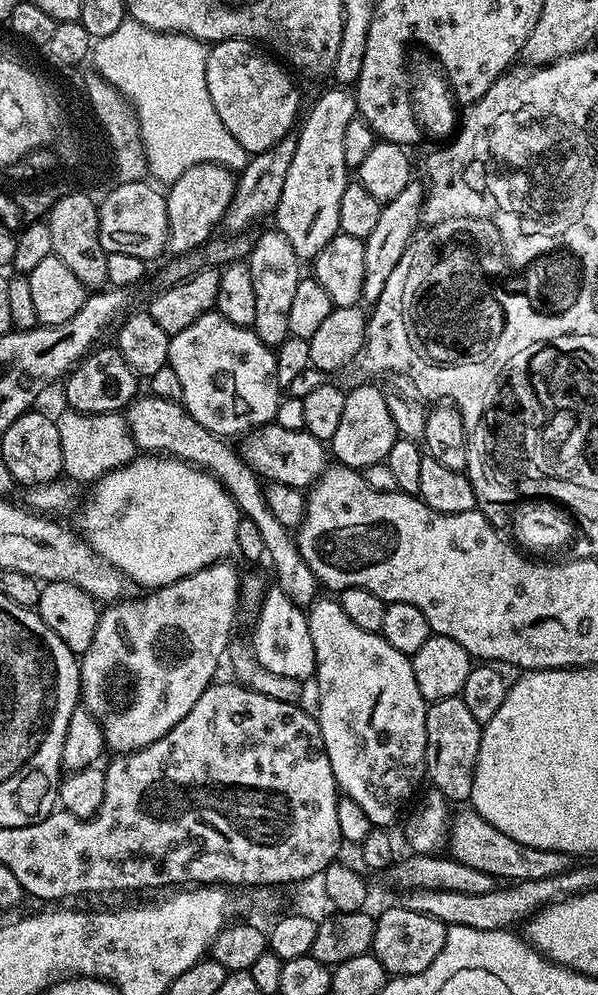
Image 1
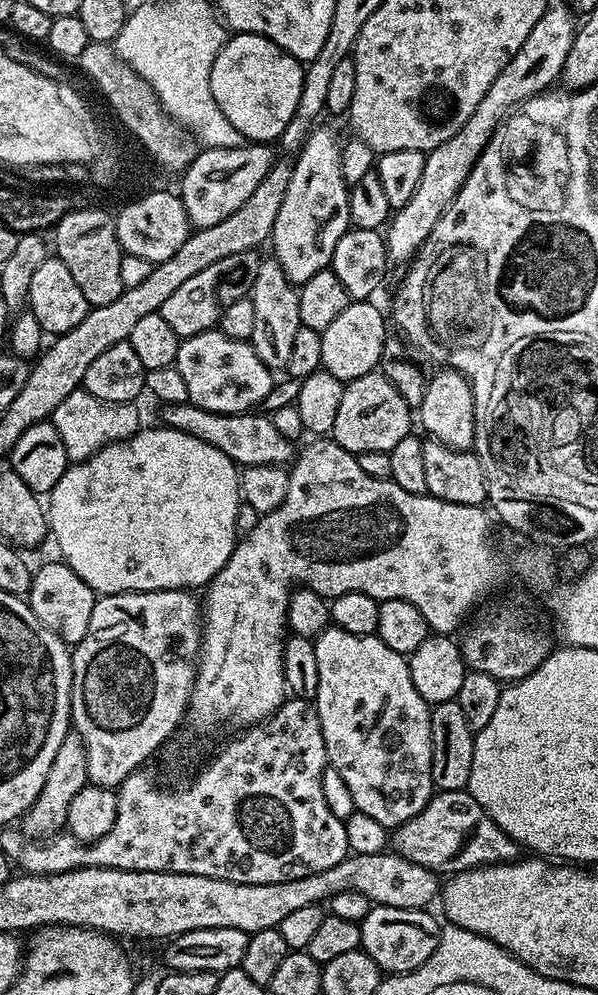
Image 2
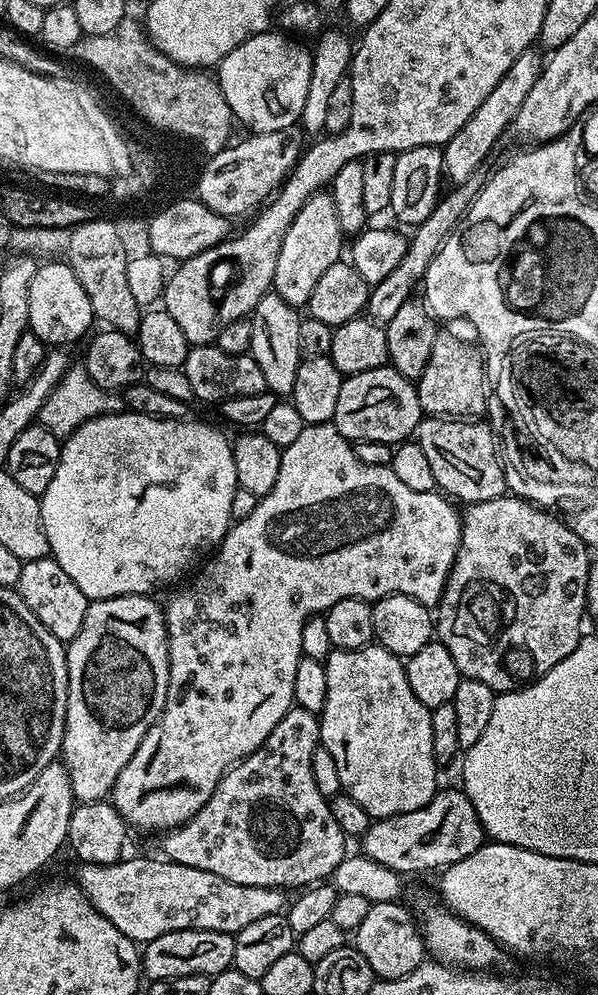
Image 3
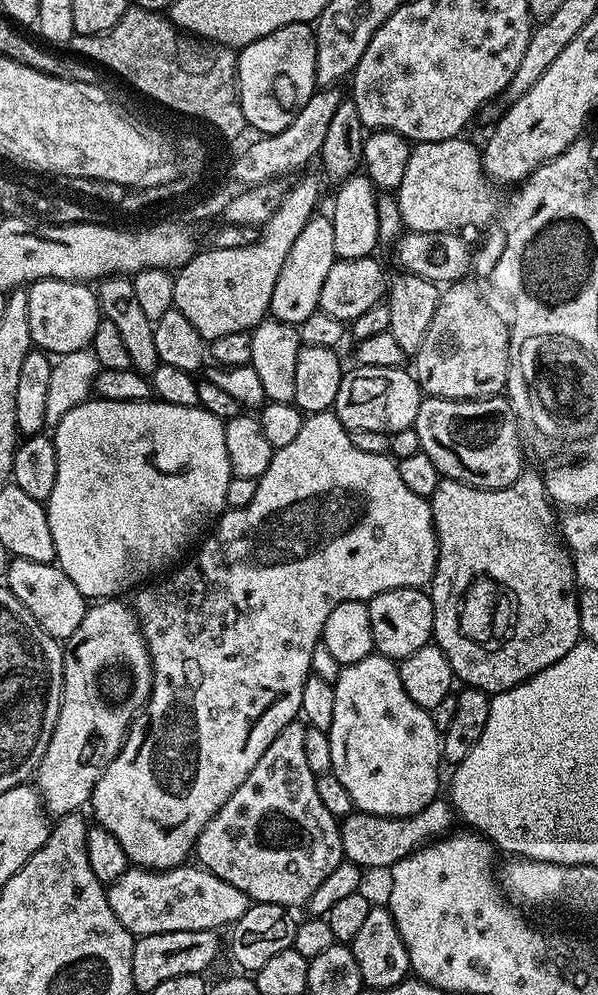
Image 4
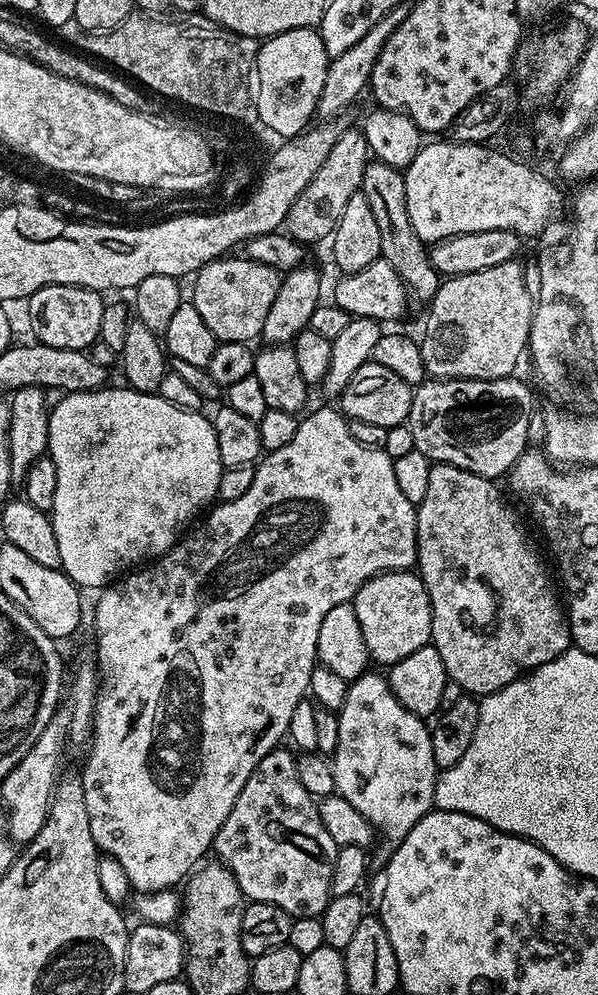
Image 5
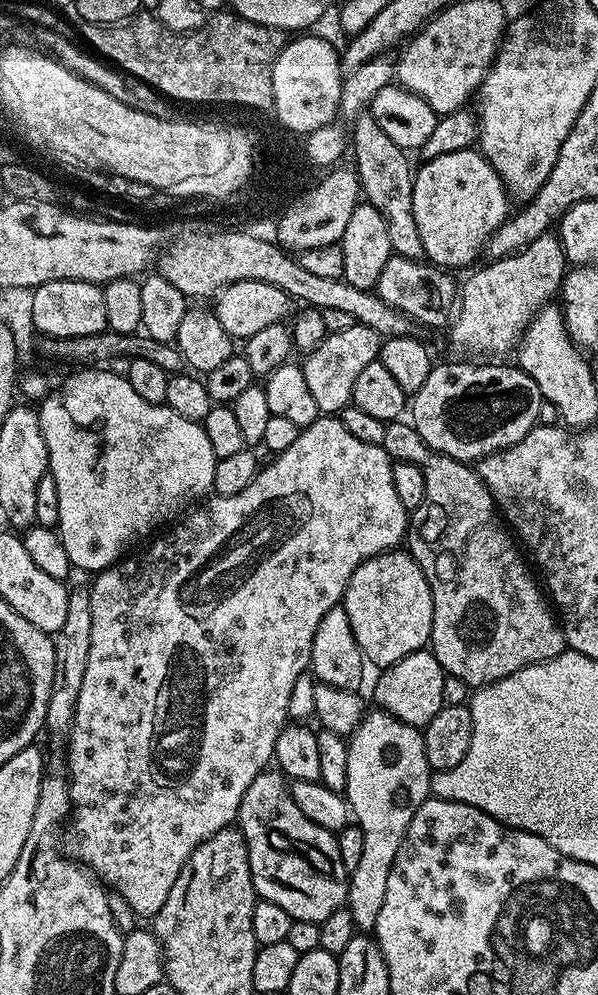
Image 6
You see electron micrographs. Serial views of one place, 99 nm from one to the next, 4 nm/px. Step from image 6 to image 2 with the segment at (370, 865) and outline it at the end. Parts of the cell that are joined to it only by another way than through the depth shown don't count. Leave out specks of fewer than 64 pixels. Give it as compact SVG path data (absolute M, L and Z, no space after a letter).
M335 626L323 628L314 637L314 658L318 658L316 713L322 726L328 764L342 776L350 790L355 811L370 814L389 830L414 818L434 795L430 774L430 718L432 708L414 690L405 653L390 650L379 636L359 636Z

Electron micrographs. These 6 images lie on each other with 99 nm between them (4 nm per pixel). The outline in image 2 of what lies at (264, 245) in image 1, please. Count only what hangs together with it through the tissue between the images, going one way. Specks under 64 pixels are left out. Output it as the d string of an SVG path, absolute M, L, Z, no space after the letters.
M276 259L260 260L250 285L250 299L254 302L254 334L250 343L267 368L284 370L288 367L290 353L294 347L294 334L298 334L302 327L298 318L299 297L297 285L286 278Z

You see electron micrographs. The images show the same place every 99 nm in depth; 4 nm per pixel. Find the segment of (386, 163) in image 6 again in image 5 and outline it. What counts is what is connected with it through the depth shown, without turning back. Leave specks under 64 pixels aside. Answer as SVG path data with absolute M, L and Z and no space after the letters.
M373 159L362 174L360 192L370 202L370 210L374 210L374 219L378 221L378 231L382 234L381 257L398 270L398 278L408 285L413 293L416 292L430 302L440 289L442 277L432 265L429 249L423 240L414 234L414 226L410 226L410 214L406 214L406 182L404 173L394 166L386 166L382 161Z

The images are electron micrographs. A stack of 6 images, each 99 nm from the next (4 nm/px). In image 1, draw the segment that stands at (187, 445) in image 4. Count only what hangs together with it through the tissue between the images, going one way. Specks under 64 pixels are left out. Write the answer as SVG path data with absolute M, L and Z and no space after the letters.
M140 454L132 459L128 464L108 472L105 476L95 481L91 485L92 501L85 503L79 509L80 528L79 535L85 540L95 552L103 558L111 568L116 568L129 581L132 580L136 584L141 584L144 590L155 590L164 588L168 584L178 582L182 578L186 578L190 574L194 574L198 570L202 570L211 564L219 564L229 559L228 555L236 552L236 543L238 542L238 522L240 521L240 507L236 505L234 500L230 498L227 490L212 477L209 472L205 472L203 468L197 468L194 464L187 464L184 460L177 460L175 456L166 456L163 454Z

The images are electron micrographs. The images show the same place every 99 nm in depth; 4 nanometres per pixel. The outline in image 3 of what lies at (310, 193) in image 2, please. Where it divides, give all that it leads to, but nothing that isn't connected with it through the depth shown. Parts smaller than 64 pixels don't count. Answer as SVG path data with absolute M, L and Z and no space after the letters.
M324 190L317 192L316 195L309 198L306 206L302 206L302 210L298 210L298 216L290 222L286 236L282 238L282 250L278 250L278 266L274 266L272 286L275 292L290 305L307 305L318 278L322 278L322 274L326 274L326 270L330 270L330 266L334 266L341 259L340 247L343 246L344 240L346 244L345 233L341 232L338 226L338 210L334 210L331 195Z

